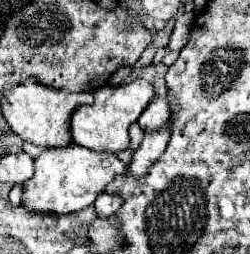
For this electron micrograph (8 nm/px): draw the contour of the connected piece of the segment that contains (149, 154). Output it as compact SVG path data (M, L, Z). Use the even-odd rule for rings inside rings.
M174 110L170 112L170 118L154 132L144 132L144 138L140 142L140 148L132 156L130 172L136 176L144 176L148 172L148 166L156 162L156 158L166 150L168 138L170 138L170 128L172 128L172 118Z

